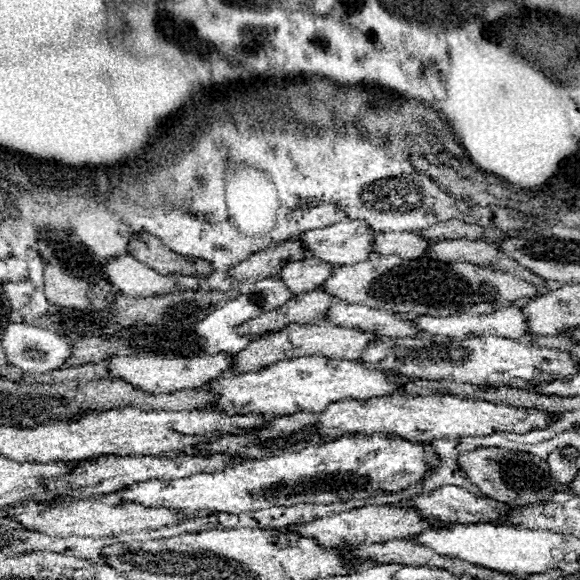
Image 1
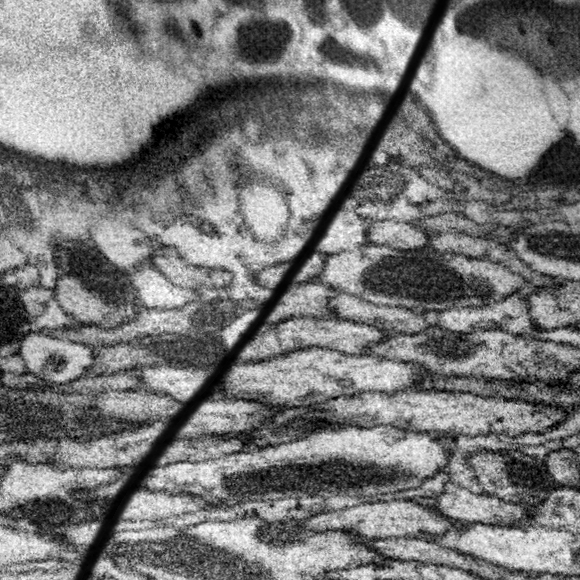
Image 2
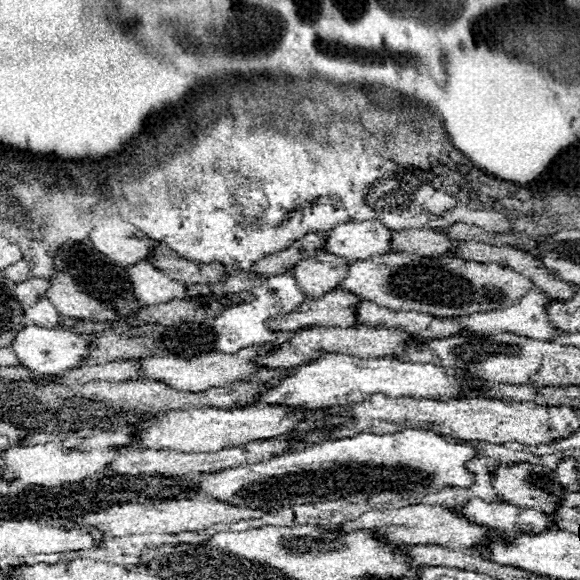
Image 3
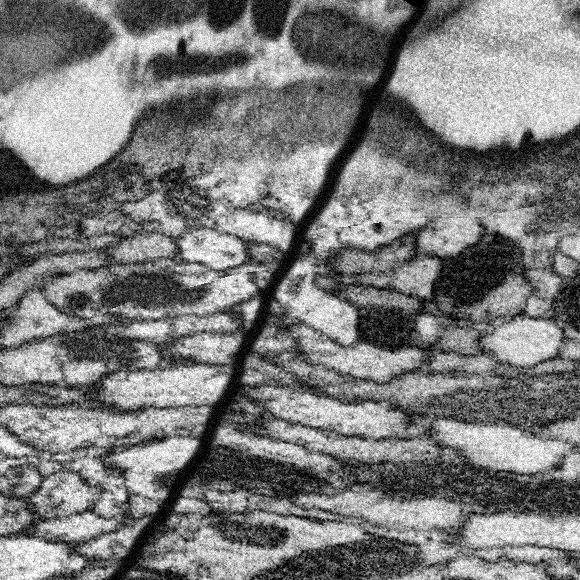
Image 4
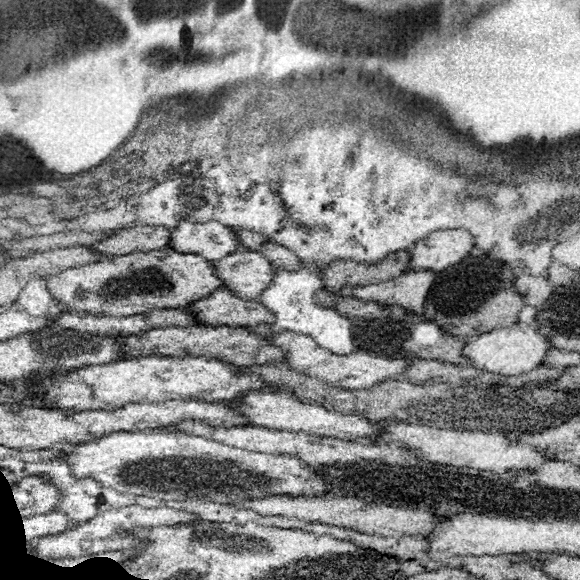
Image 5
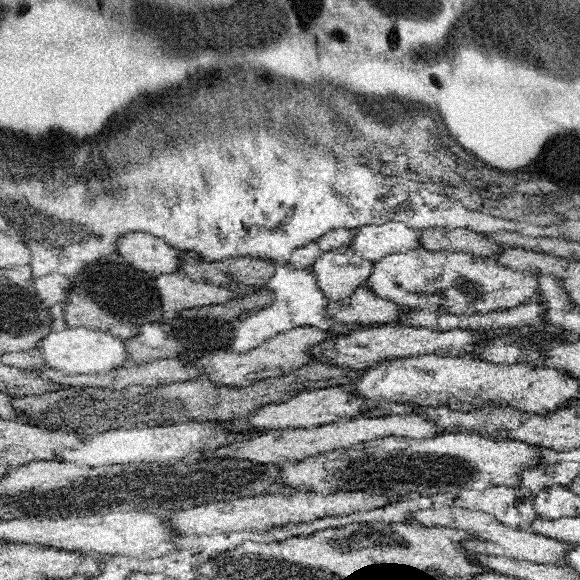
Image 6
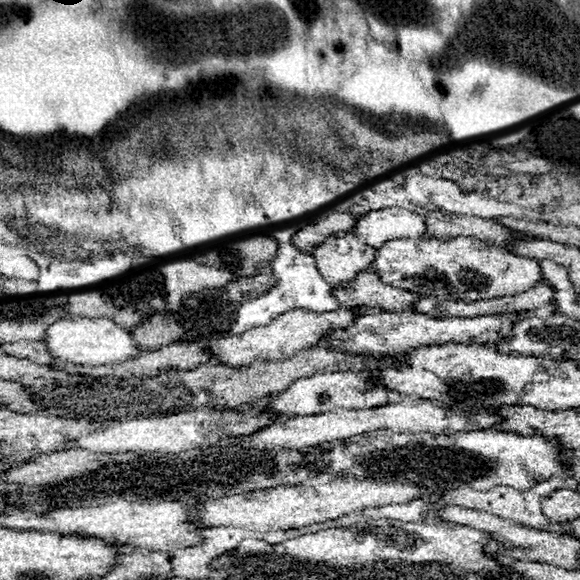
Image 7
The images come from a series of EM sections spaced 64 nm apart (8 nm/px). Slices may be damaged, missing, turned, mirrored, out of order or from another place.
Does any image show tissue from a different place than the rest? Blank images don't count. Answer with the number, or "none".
none

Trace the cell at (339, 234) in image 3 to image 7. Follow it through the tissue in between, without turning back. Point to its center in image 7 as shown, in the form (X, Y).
(376, 228)

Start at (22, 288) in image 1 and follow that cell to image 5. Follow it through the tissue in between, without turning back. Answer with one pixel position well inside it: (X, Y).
(535, 291)

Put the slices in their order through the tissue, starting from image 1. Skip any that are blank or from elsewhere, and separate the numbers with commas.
1, 2, 3, 4, 5, 6, 7

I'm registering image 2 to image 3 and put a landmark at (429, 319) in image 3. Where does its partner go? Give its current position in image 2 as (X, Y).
(420, 313)

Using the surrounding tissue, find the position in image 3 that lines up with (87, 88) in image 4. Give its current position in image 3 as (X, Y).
(487, 81)

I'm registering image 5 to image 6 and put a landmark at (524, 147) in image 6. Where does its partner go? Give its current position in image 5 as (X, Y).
(55, 147)

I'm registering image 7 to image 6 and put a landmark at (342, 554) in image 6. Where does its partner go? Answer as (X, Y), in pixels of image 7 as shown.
(341, 549)

